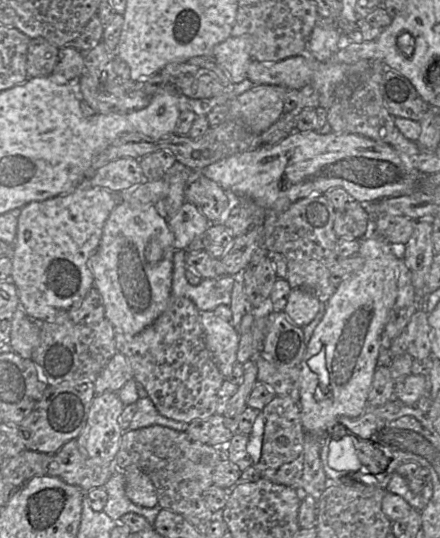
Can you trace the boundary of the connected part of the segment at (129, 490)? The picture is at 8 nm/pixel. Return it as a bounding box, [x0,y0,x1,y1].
[124,466,158,508]

